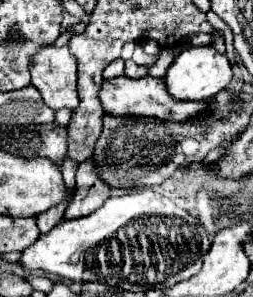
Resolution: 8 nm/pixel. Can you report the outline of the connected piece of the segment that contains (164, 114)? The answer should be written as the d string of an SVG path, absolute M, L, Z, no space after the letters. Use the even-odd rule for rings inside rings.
M119 76L113 80L105 80L101 88L101 102L105 110L111 114L135 114L135 116L169 120L169 122L185 122L185 118L197 118L197 114L201 114L201 110L209 106L209 100L177 102L177 98L169 98L169 90L165 90L165 78L153 78L153 76L143 76L139 80Z

